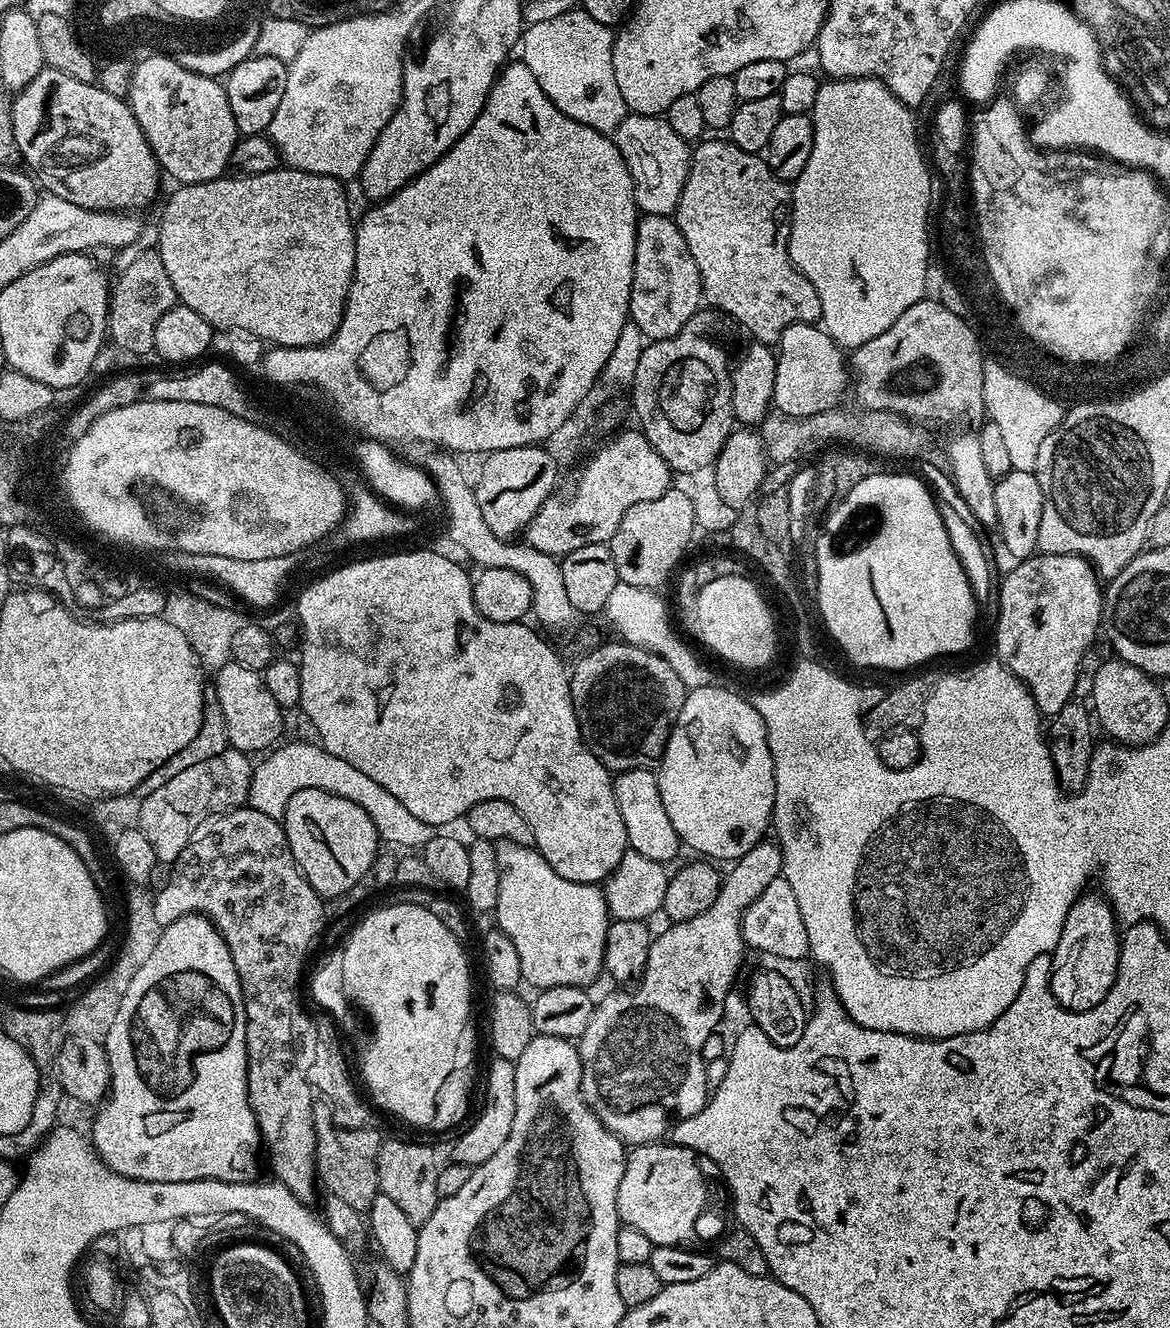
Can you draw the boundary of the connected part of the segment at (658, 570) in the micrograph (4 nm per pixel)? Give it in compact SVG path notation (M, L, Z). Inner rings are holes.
M670 486L666 494L650 498L650 502L638 502L622 514L618 530L614 530L610 547L614 554L614 570L618 570L621 584L639 588L659 589L659 584L668 580L668 575L676 568L676 563L684 556L692 531L697 531L692 497L677 486Z

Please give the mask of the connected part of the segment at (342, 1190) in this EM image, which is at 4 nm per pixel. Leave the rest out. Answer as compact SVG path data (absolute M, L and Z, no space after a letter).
M328 1112L322 1113L321 1116L319 1113L314 1120L316 1126L316 1174L319 1183L327 1195L342 1198L357 1206L363 1205L363 1200L365 1199L365 1203L377 1187L376 1163L382 1136L379 1136L372 1126L346 1128L337 1121L336 1125L332 1121L333 1113Z

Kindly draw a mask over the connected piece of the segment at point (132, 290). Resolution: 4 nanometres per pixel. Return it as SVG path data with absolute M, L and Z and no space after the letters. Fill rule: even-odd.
M141 249L126 270L120 272L109 295L108 333L109 339L122 350L136 356L144 356L154 350L154 328L167 310L178 302L174 284L162 266L157 249Z

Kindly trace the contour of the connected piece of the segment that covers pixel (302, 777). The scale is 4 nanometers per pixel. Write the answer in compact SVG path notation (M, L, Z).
M300 740L297 744L283 744L273 747L261 759L265 760L253 767L247 807L283 821L286 802L290 802L290 798L298 794L298 790L326 790L330 794L350 798L350 802L358 802L358 806L362 806L362 810L370 814L385 845L397 844L404 848L400 850L420 850L426 842L430 842L434 834L433 825L422 822L422 818L414 818L414 814L410 814L410 810L406 810L406 806L402 806L402 802L398 802L398 798L394 798L390 790L378 786L374 778L369 778L362 774L362 770L350 766L350 762L330 754L319 743L307 744Z

